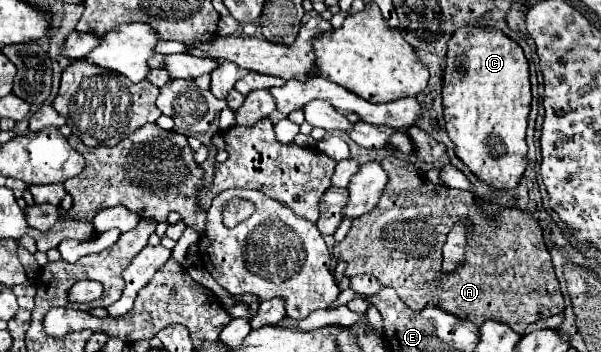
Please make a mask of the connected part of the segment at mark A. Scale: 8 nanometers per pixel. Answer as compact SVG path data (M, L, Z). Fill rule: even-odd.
M390 155L382 159L380 165L390 177L386 191L382 193L374 211L354 219L346 239L340 243L334 243L334 249L332 249L336 259L348 263L348 269L346 269L348 277L362 275L362 273L374 275L382 285L396 289L400 299L414 311L424 309L426 303L436 303L444 311L460 319L470 319L478 327L484 321L492 319L492 321L508 323L516 333L524 333L528 325L564 311L564 295L554 275L554 265L544 245L542 229L526 211L520 211L516 207L502 207L498 211L498 217L488 217L482 209L482 203L472 193L462 189L452 189L446 185L434 185L418 177L414 163L402 157ZM474 213L480 213L480 217L474 219L472 217ZM468 217L474 221L474 237L468 243L470 247L466 249L466 261L456 271L442 275L440 253L446 243L448 229L452 229L456 221L468 219Z

